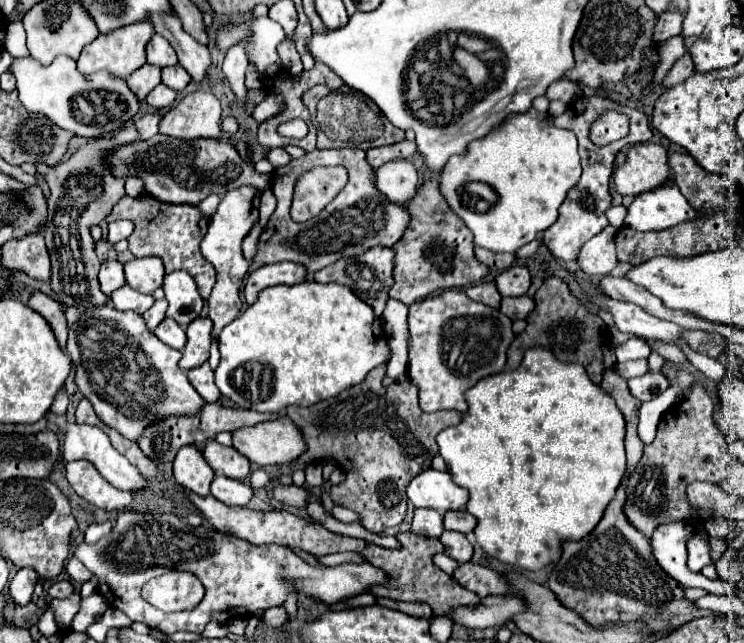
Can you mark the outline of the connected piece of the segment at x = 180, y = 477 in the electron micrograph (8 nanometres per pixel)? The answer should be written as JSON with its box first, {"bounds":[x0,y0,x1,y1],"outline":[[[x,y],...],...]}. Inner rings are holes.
{"bounds":[174,446,214,496],"outline":[[[184,446],[174,458],[174,478],[190,492],[198,496],[208,496],[210,484],[214,480],[214,470],[204,460],[200,448]]]}

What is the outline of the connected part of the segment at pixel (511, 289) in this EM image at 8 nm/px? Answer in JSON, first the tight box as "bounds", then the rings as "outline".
{"bounds":[494,264,530,296],"outline":[[[516,264],[510,270],[500,272],[494,282],[500,296],[524,296],[530,286],[530,274],[526,266]]]}

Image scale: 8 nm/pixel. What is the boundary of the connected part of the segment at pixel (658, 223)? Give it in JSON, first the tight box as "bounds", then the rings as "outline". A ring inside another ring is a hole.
{"bounds":[624,182,700,232],"outline":[[[672,182],[672,186],[636,196],[628,208],[624,226],[638,232],[658,232],[696,218],[700,218],[700,212],[688,204],[676,182]]]}

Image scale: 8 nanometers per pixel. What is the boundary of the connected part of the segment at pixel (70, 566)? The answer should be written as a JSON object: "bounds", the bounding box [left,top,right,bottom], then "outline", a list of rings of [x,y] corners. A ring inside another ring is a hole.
{"bounds":[65,556,93,585],"outline":[[[75,556],[68,558],[68,561],[65,564],[65,571],[70,579],[80,585],[83,585],[90,580],[93,575]]]}

